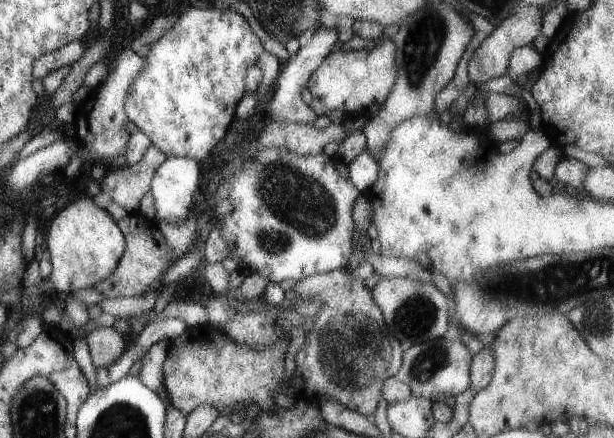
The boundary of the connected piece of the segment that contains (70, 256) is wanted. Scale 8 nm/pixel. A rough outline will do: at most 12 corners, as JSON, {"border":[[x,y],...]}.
{"border":[[77,199],[47,234],[52,271],[22,289],[72,295],[109,277],[126,241],[93,199]]}

